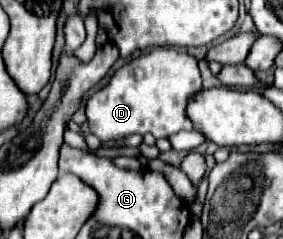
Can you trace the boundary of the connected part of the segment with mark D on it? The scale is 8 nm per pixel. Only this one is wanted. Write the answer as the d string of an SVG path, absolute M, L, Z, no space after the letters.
M156 48L128 64L124 64L104 86L100 92L96 92L88 104L86 104L86 116L90 124L90 132L96 134L102 142L116 140L130 134L144 136L146 132L152 132L156 138L168 138L180 130L192 130L194 124L190 118L186 118L186 106L192 98L192 94L198 94L202 90L202 76L198 70L198 60L186 52L178 52L174 48Z

